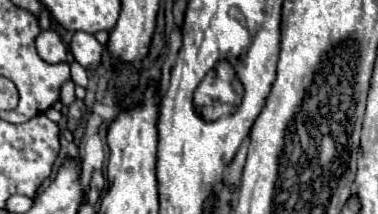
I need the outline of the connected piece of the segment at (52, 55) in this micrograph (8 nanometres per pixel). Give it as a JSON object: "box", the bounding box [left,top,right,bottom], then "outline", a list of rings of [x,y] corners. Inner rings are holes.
{"box":[36,31,66,63],"outline":[[[42,31],[36,39],[36,49],[38,49],[38,55],[46,61],[46,63],[64,63],[66,61],[66,47],[62,43],[62,39],[58,37],[58,33],[54,31]]]}

